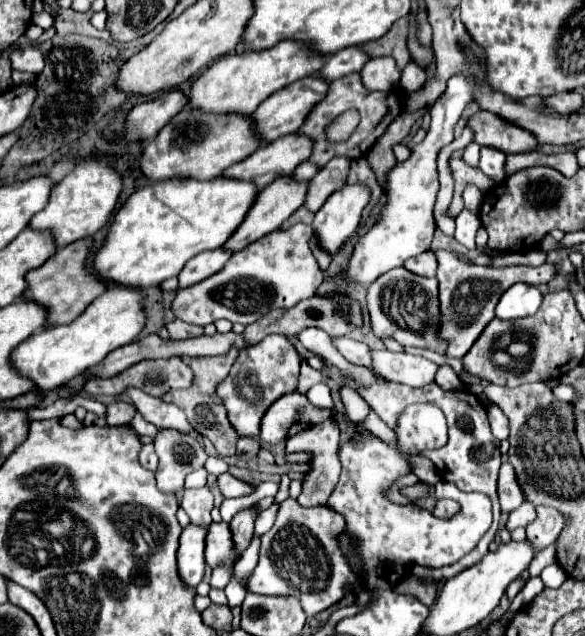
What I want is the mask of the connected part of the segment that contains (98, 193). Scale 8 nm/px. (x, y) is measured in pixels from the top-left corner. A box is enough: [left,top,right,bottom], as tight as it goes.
[29,159,121,247]

